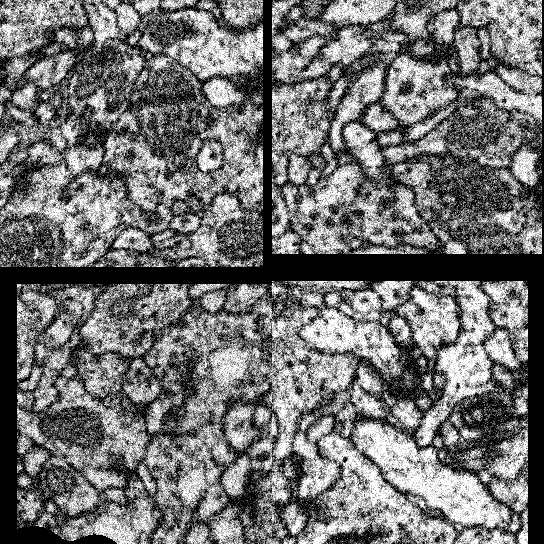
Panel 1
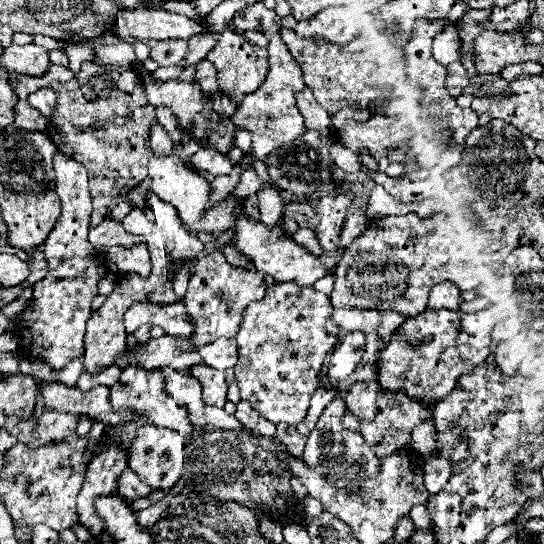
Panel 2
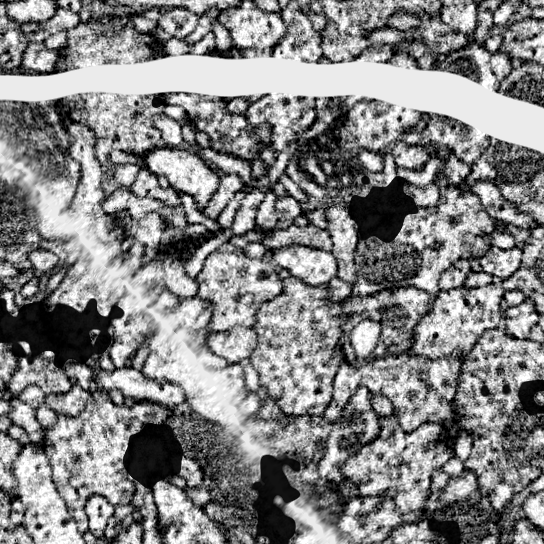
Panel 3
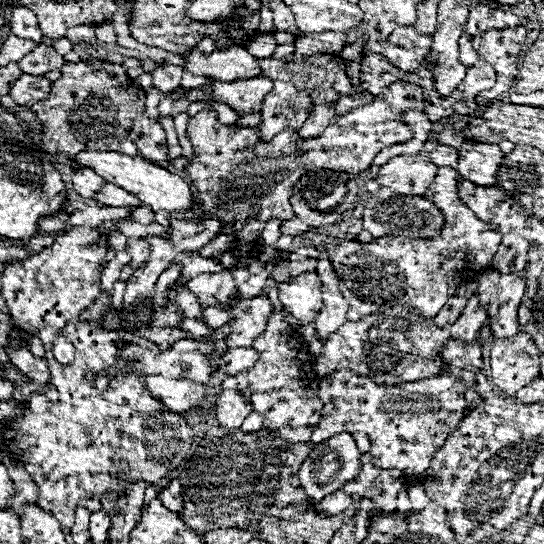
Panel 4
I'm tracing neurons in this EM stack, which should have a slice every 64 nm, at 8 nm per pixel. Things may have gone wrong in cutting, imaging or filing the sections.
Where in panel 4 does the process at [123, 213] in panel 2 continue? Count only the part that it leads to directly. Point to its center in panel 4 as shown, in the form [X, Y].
[86, 182]

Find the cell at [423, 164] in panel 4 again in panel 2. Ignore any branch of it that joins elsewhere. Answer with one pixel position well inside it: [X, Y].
[390, 168]

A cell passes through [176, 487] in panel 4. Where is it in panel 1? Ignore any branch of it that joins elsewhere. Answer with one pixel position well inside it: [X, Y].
[375, 117]

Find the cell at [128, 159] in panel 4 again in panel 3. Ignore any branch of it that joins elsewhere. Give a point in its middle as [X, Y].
[187, 173]

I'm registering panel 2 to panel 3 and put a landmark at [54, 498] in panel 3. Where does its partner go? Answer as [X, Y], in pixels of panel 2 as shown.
[1, 525]

